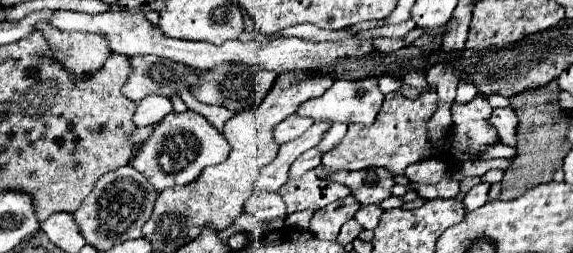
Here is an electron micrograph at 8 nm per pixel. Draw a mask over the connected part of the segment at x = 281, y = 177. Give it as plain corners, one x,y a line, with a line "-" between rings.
315,121
311,125
311,129
307,129
307,133
303,133
303,137
297,137
295,141
289,141
287,145
281,145
277,157
259,173
259,177
255,179
253,191
255,193
267,193
267,191
279,191
285,183
287,183
287,173
291,163
307,149
317,147
319,141
323,139
323,135
329,131
331,125
327,125
325,121

